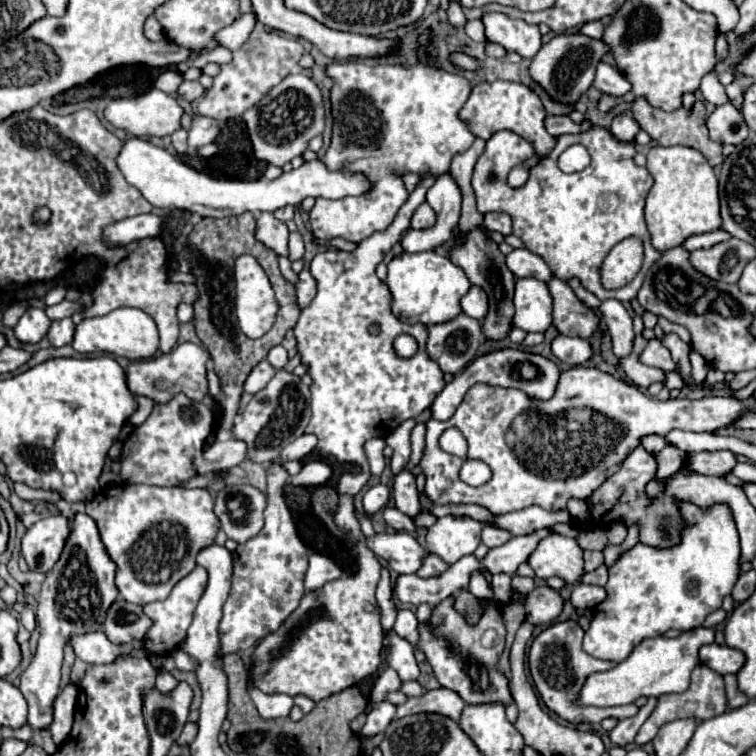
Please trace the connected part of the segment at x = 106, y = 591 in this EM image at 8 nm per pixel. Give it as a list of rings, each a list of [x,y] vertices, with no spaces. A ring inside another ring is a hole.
[[[76,512],[70,520],[70,534],[66,546],[60,554],[60,560],[46,574],[42,592],[38,598],[36,622],[40,628],[38,650],[32,664],[20,676],[20,692],[28,702],[28,720],[26,724],[40,730],[50,728],[54,716],[54,700],[60,692],[60,666],[64,656],[64,646],[72,634],[100,630],[106,618],[108,608],[118,596],[114,584],[116,564],[104,550],[94,518],[84,512]]]

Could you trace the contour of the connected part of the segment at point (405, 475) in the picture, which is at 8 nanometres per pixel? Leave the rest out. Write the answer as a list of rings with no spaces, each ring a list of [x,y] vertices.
[[[400,472],[396,478],[394,478],[394,502],[396,502],[396,508],[400,512],[404,512],[406,516],[410,518],[416,518],[420,512],[422,512],[422,506],[420,506],[420,496],[418,496],[418,490],[416,490],[416,482],[414,482],[414,474],[412,472]]]

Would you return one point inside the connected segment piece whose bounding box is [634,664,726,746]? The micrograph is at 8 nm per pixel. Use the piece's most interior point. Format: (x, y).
(705, 698)

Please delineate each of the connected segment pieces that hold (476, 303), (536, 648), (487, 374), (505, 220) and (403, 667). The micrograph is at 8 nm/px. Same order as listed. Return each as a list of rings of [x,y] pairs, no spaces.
[[[472,286],[472,288],[468,290],[468,294],[462,296],[460,306],[462,306],[462,310],[464,310],[468,316],[472,316],[472,318],[476,318],[476,320],[482,320],[482,318],[486,316],[486,312],[488,312],[486,292],[484,292],[480,286]]]
[[[568,620],[568,622],[560,622],[560,624],[552,624],[550,628],[546,628],[542,634],[538,634],[532,642],[530,648],[530,674],[534,678],[534,684],[544,700],[544,704],[556,712],[562,720],[570,722],[570,724],[596,724],[602,722],[608,716],[614,716],[618,720],[634,716],[638,712],[638,706],[614,706],[614,708],[592,708],[592,706],[576,706],[574,698],[578,694],[578,690],[584,686],[586,676],[594,674],[594,672],[602,672],[602,670],[610,670],[616,664],[608,662],[608,660],[598,660],[590,654],[586,654],[582,650],[582,638],[584,638],[584,630],[578,626],[578,622]]]
[[[512,348],[496,350],[496,352],[484,354],[484,356],[476,358],[474,362],[470,362],[470,366],[466,366],[460,374],[454,376],[454,380],[450,384],[444,386],[444,390],[438,394],[438,398],[430,406],[432,418],[436,418],[436,420],[448,420],[454,414],[454,410],[458,408],[460,400],[464,398],[466,390],[470,386],[474,386],[476,382],[482,382],[482,384],[488,384],[488,386],[518,388],[518,390],[526,392],[528,398],[534,398],[534,400],[550,400],[554,396],[558,378],[560,378],[560,368],[552,360],[548,360],[548,358],[540,356],[540,354],[530,354],[530,352],[512,350]]]
[[[488,212],[488,214],[484,214],[484,226],[486,226],[488,230],[500,232],[500,234],[504,234],[504,236],[512,232],[512,222],[510,222],[510,216],[508,216],[508,214]]]
[[[388,632],[388,636],[384,636],[384,644],[390,646],[390,664],[398,676],[406,682],[406,680],[416,680],[418,678],[418,662],[414,658],[414,648],[408,640],[400,638],[396,632]]]

